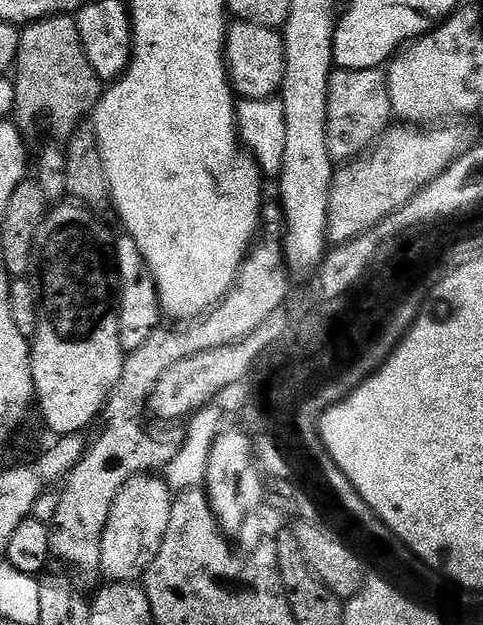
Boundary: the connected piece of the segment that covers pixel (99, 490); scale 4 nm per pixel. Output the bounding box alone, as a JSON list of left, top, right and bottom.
[49,204,291,586]

